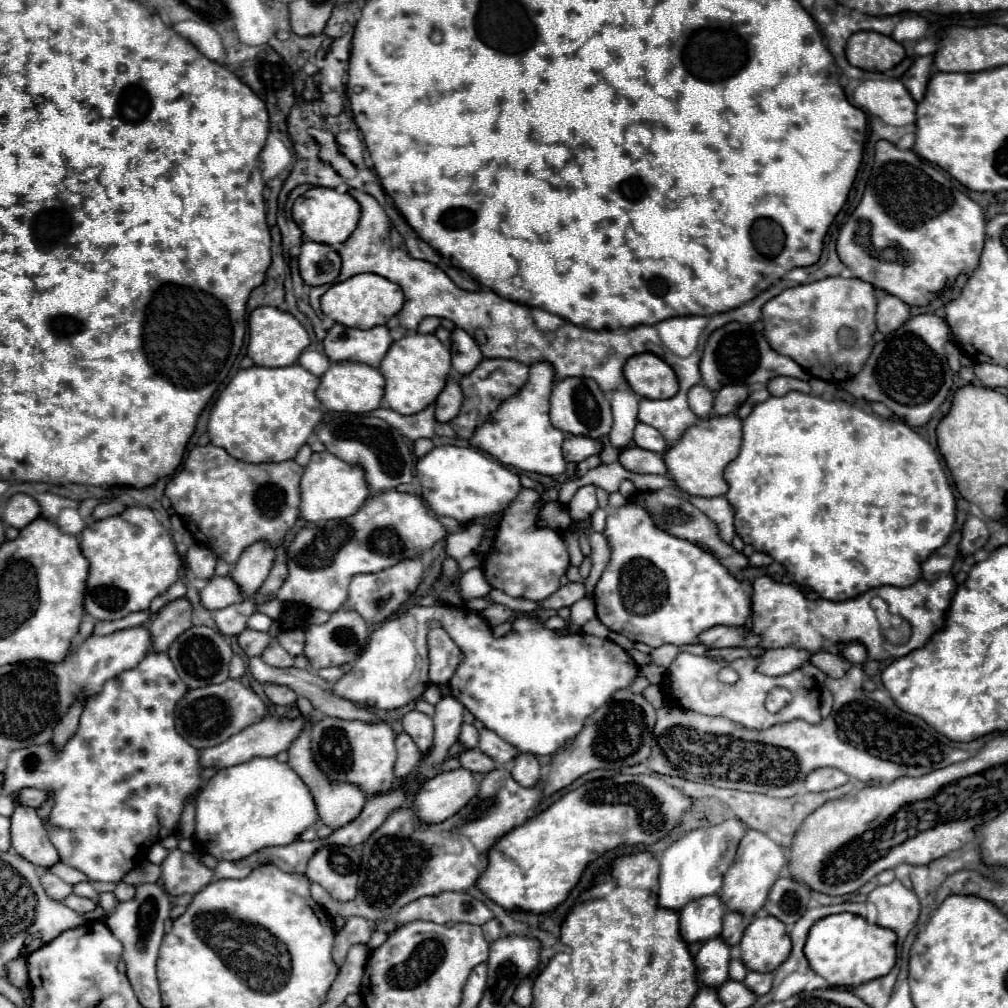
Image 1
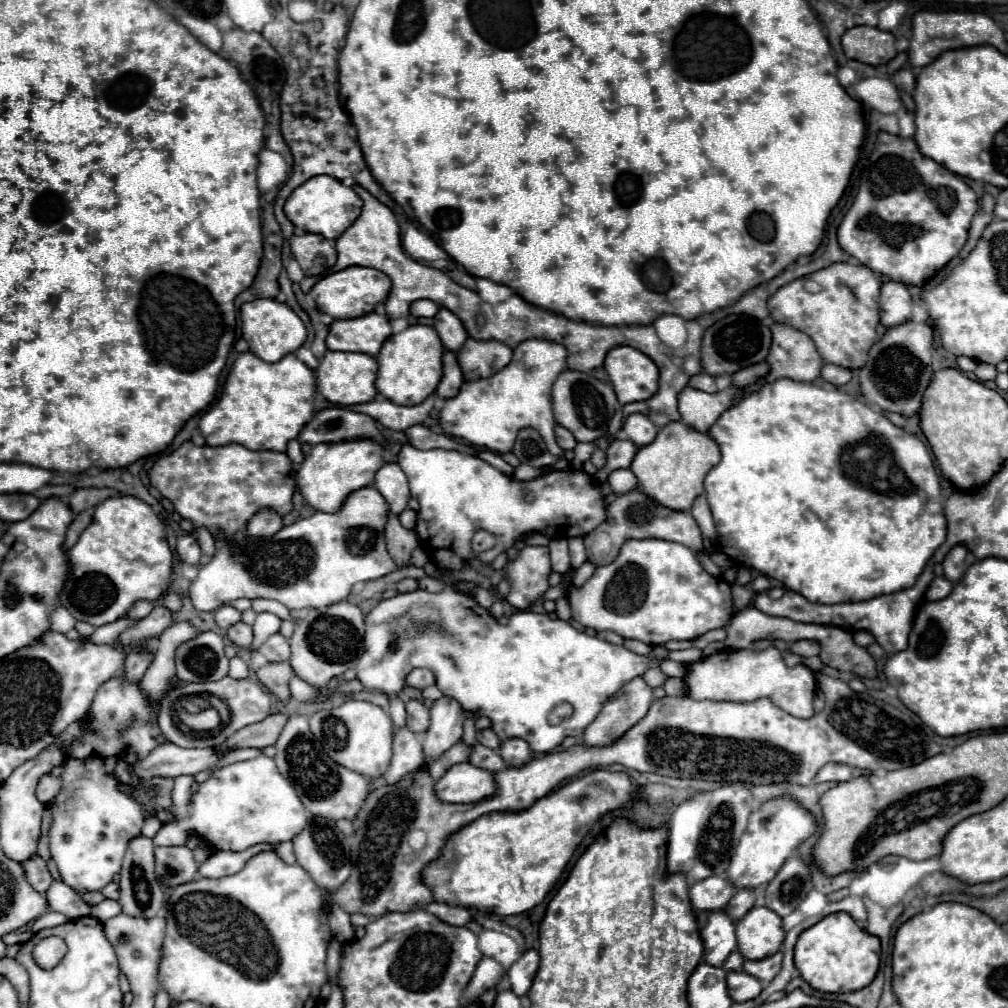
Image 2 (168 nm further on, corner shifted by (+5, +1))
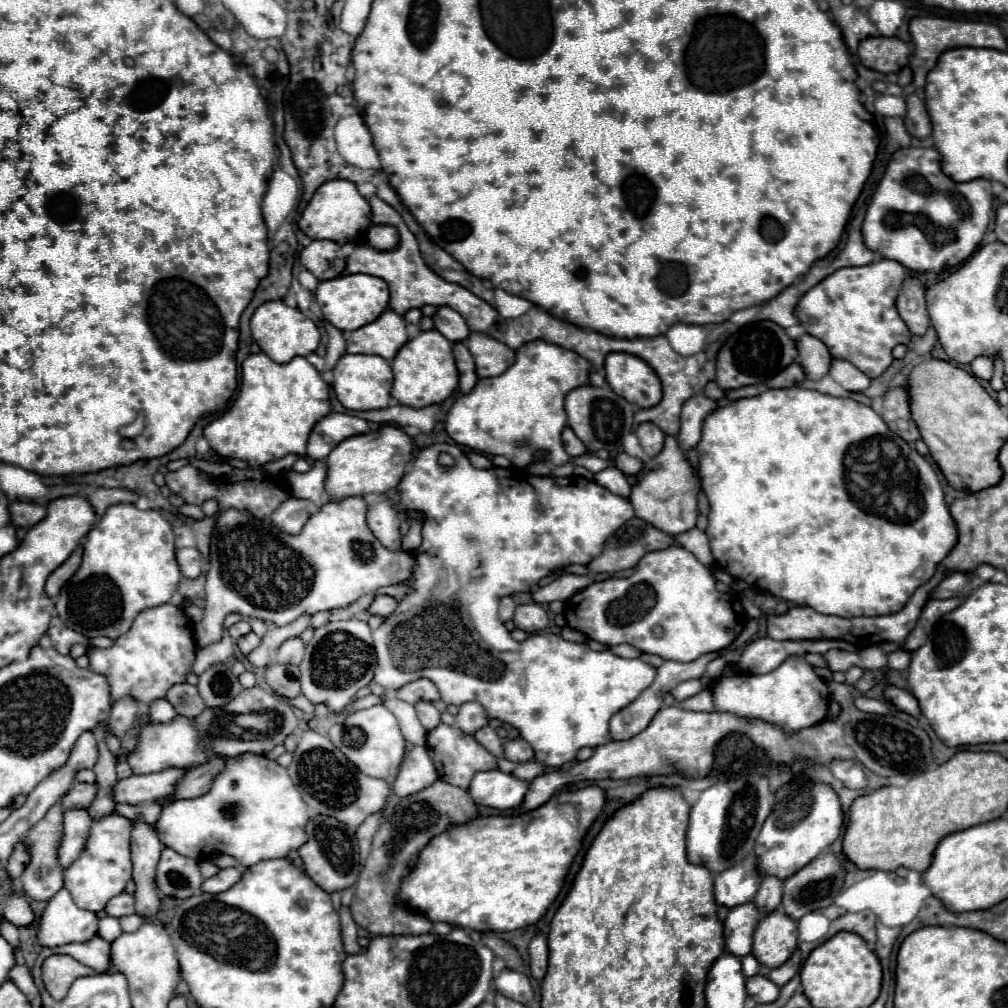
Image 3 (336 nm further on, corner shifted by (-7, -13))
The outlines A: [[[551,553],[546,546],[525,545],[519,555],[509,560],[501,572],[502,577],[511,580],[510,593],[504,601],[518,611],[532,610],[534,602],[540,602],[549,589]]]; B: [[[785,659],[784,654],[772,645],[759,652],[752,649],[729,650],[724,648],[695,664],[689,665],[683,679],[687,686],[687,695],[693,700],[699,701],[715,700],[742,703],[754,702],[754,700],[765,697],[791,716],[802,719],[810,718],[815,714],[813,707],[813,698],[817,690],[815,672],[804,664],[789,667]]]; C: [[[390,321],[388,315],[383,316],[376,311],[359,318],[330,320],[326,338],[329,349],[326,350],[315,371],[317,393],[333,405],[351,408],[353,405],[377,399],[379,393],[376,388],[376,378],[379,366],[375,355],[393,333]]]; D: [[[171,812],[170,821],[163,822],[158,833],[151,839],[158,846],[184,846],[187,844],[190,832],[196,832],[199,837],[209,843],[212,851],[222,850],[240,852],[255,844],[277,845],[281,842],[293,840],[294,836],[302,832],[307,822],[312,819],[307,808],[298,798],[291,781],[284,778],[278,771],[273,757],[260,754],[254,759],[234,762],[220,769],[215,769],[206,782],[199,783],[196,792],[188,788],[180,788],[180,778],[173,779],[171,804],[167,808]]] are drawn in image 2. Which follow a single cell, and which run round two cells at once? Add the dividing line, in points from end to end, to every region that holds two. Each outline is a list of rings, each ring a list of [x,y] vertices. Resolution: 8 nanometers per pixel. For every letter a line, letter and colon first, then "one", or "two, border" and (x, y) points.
A: one
B: one
C: two, border (328, 349), (363, 351), (374, 356)
D: one

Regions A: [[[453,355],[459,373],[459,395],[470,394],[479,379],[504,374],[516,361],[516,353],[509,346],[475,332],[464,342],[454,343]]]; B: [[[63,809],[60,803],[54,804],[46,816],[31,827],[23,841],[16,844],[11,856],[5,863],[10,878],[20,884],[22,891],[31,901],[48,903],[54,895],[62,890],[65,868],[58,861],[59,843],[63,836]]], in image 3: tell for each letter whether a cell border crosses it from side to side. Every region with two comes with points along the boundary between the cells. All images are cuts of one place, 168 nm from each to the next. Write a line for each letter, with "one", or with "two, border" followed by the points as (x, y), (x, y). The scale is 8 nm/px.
A: two, border (464, 341), (467, 350), (473, 358), (474, 371), (478, 379)
B: two, border (23, 841), (28, 848), (30, 859), (19, 876), (18, 881)

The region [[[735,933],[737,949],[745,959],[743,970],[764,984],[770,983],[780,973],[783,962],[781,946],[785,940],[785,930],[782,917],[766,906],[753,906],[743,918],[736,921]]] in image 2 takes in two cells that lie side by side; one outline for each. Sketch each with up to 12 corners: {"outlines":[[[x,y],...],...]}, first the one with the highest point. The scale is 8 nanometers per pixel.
{"outlines":[[[753,906],[736,921],[737,949],[748,960],[781,951],[782,917]],[[781,951],[743,962],[743,970],[764,984],[780,973]]]}

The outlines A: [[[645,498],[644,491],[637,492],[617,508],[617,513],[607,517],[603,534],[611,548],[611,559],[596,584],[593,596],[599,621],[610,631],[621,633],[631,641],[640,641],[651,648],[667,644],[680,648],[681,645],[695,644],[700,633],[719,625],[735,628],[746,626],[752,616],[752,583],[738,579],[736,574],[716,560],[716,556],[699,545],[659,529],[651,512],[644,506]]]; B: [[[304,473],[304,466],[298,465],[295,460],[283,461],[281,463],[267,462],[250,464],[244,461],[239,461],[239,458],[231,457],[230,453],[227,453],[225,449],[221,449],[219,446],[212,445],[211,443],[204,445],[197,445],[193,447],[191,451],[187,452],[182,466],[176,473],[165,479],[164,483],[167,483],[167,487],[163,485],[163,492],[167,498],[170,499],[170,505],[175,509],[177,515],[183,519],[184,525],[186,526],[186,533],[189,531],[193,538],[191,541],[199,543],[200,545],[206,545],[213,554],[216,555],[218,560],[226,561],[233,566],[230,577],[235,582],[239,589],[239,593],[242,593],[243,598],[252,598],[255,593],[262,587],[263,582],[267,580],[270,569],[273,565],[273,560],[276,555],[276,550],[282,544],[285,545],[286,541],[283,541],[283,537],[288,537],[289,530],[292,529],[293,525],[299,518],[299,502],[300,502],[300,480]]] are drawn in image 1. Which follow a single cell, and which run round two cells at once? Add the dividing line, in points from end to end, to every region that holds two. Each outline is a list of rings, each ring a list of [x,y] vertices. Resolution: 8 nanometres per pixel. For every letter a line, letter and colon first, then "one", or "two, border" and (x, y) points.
A: one
B: two, border (276, 549), (266, 540), (255, 541), (241, 553), (233, 563), (233, 566)

